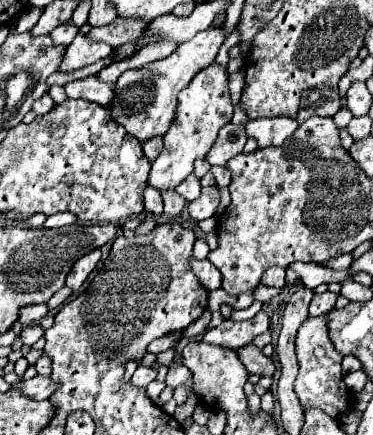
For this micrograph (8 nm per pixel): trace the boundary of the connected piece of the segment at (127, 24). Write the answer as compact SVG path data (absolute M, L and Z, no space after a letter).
M118 17L110 25L92 27L86 37L90 41L104 41L116 49L116 45L124 45L124 41L132 41L132 37L136 37L136 33L140 33L140 29L144 29L144 25L148 25L148 23Z

